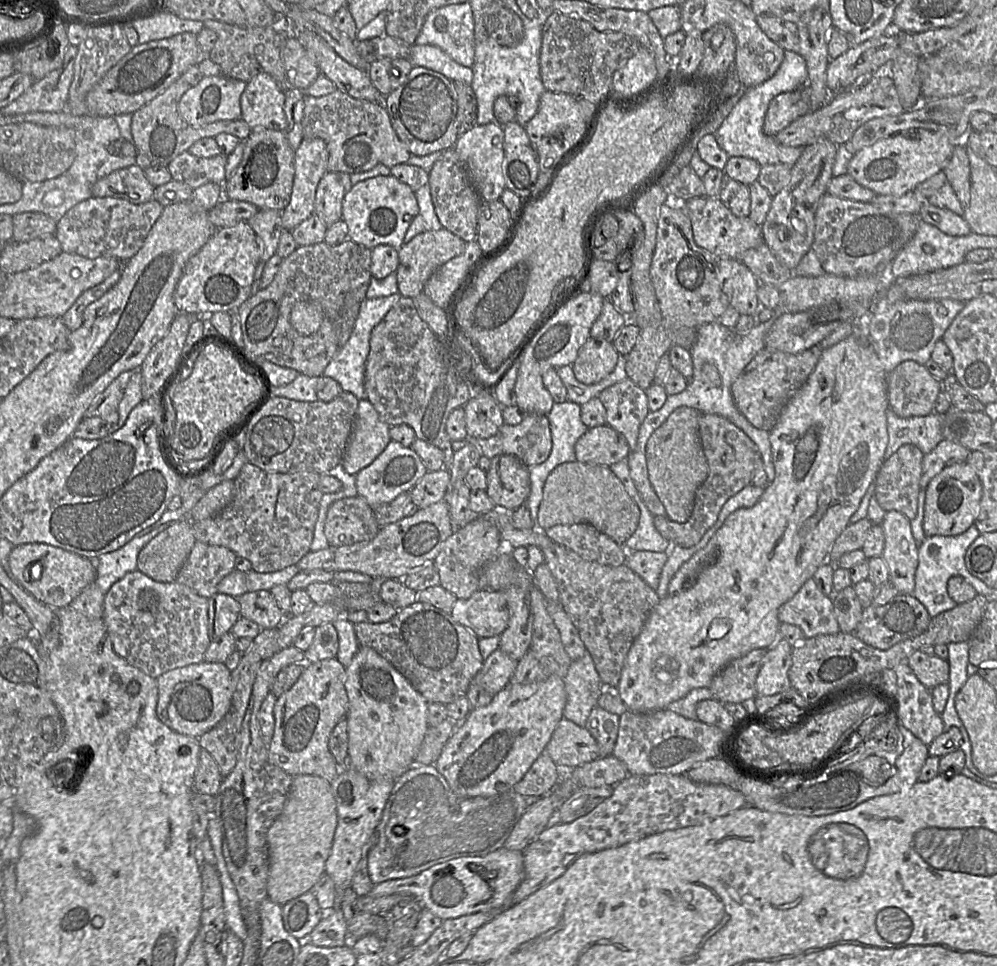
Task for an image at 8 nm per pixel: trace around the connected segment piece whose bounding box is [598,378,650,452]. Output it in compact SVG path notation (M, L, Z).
M626 378L604 389L598 398L606 410L605 425L622 433L634 451L640 426L650 412L645 390Z

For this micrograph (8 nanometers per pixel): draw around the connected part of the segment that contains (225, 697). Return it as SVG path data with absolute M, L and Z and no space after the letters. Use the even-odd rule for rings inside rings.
M200 662L170 670L156 678L156 714L170 729L199 738L216 726L230 709L233 690L231 671L224 663Z

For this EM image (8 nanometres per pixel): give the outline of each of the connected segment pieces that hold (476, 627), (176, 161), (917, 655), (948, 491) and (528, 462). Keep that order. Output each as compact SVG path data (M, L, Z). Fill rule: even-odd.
M479 590L468 599L457 599L450 615L479 639L500 636L509 623L504 591Z
M184 151L176 156L167 168L174 180L184 182L195 189L208 182L223 185L227 180L226 162L227 155L222 153L204 158Z
M918 650L913 652L906 662L918 680L929 690L949 682L950 667L947 660Z
M954 463L945 467L925 489L925 536L957 536L964 533L974 524L979 514L981 496L981 481L968 463Z
M526 414L518 425L503 424L495 435L487 439L468 439L474 444L482 456L493 459L502 454L510 454L520 459L526 466L533 467L543 463L552 450L552 437L547 415Z

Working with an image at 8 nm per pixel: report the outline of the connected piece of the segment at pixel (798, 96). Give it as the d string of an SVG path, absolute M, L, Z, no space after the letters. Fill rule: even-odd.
M808 86L775 96L767 109L763 130L775 136L800 116L810 112Z

